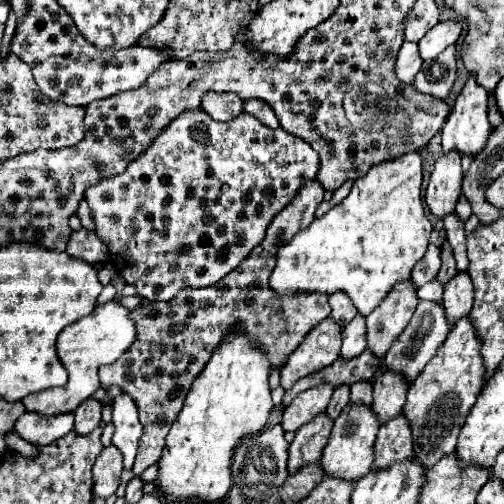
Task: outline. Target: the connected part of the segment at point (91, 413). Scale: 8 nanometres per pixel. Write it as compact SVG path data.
M89 398L83 404L79 404L79 408L75 408L73 416L75 416L75 428L73 428L75 432L79 434L93 432L101 424L101 404Z

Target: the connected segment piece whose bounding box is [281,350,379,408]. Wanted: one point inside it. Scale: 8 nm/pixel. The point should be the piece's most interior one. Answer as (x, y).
(348, 372)

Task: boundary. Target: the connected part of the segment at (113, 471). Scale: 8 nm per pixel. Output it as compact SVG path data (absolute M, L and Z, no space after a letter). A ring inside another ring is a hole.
M115 446L103 448L93 464L93 494L101 498L113 496L117 486L121 484L121 472L123 456L115 450Z

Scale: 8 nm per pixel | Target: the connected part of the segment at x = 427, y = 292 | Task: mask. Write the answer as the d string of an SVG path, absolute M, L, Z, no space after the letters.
M431 280L427 286L421 286L421 288L417 290L417 296L423 298L423 300L441 304L441 302L443 302L443 284L437 282L437 280Z

